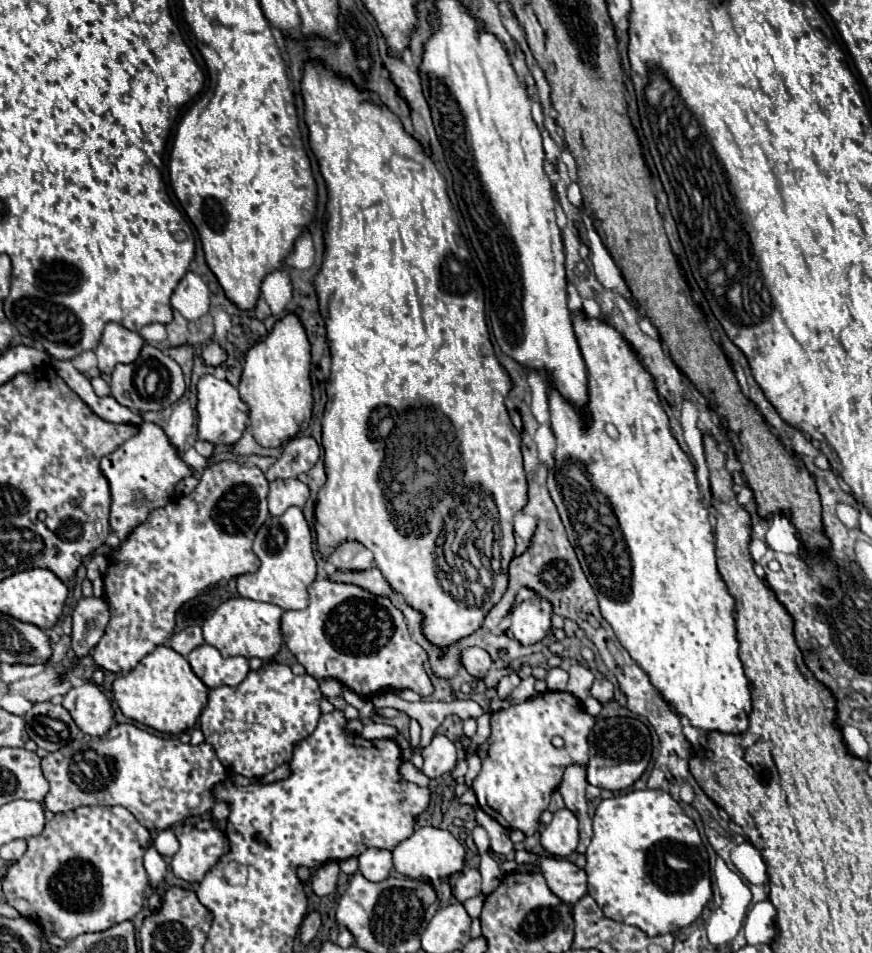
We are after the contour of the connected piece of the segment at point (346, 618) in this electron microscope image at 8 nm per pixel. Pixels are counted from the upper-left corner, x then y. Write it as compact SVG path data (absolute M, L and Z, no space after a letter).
M329 578L315 580L309 586L309 606L305 610L287 610L281 618L281 632L287 648L293 652L293 656L307 670L309 676L317 680L339 680L343 686L363 696L365 700L371 700L373 696L379 696L389 690L405 688L417 692L423 698L433 694L433 682L423 666L425 662L429 662L429 656L411 638L401 610L387 596L375 596L363 590L361 586L333 582Z

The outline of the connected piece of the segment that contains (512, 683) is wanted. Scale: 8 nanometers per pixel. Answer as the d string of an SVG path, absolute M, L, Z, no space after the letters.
M511 672L511 674L503 676L503 678L499 680L497 688L495 688L495 692L497 692L497 698L501 698L501 700L507 700L507 698L511 696L511 692L513 692L513 688L515 688L517 684L519 684L519 676L517 676L515 672Z

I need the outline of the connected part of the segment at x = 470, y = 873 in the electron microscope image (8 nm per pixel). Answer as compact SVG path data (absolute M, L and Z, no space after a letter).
M467 868L459 874L457 882L455 882L455 888L453 888L453 894L457 898L457 902L465 902L467 898L473 898L481 892L481 876L479 876L479 870L475 868Z

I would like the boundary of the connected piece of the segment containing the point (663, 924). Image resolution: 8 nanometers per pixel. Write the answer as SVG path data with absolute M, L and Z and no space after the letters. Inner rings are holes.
M635 790L625 796L607 798L603 800L593 816L593 840L585 852L587 856L587 884L589 896L599 904L605 916L611 920L641 928L645 936L659 936L659 934L675 934L681 928L693 924L707 902L713 898L711 880L709 880L709 860L701 836L697 832L695 822L683 812L683 808L663 790ZM675 856L693 864L689 870L679 874L677 870L669 868L665 858Z

